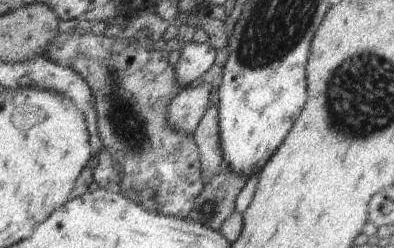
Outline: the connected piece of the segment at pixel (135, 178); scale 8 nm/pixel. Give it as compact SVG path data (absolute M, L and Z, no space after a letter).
M69 32L58 35L53 39L53 42L46 49L46 55L50 55L52 61L60 64L62 67L72 68L80 77L83 77L84 81L90 86L93 93L95 110L97 113L97 130L99 138L102 140L104 147L111 153L112 159L117 163L119 167L119 174L121 177L120 187L124 193L128 190L134 190L139 192L142 188L150 188L155 194L155 200L158 202L157 211L160 214L167 216L174 216L180 219L189 218L189 213L195 205L195 199L202 193L205 185L202 179L201 172L201 159L199 156L199 149L194 141L193 134L183 134L182 132L174 132L168 125L166 114L167 107L172 101L173 97L176 97L184 88L180 88L175 80L174 67L168 64L169 51L161 48L161 45L157 45L154 50L146 50L138 44L138 41L134 39L119 39L118 37L109 38L105 35L97 35L92 32L88 32L84 35L79 33Z

